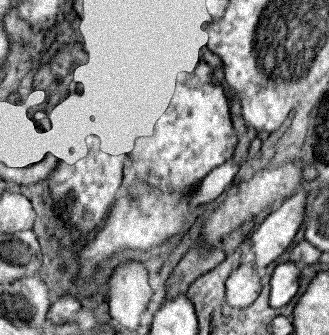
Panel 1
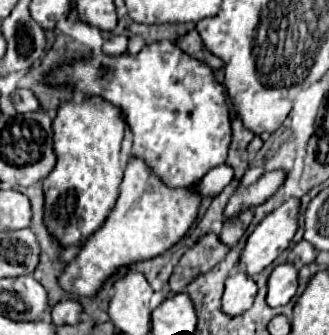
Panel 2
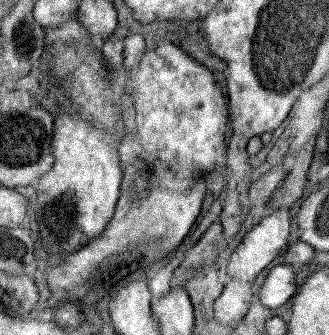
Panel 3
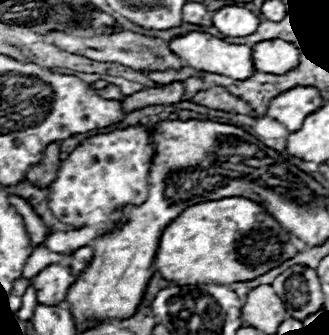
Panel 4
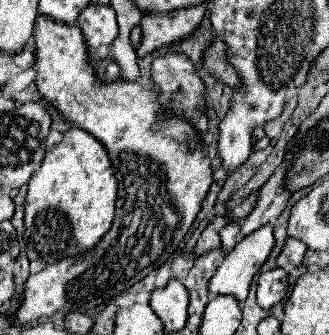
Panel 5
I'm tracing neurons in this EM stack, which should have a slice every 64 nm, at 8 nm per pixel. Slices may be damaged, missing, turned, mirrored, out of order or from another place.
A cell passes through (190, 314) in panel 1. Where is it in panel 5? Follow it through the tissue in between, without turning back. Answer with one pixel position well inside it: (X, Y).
(170, 303)

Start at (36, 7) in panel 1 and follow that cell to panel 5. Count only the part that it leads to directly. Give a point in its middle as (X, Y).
(64, 2)

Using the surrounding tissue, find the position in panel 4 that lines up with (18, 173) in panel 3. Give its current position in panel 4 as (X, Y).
(224, 301)

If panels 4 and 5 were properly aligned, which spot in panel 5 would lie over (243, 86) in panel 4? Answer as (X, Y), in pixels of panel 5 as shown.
(211, 271)

